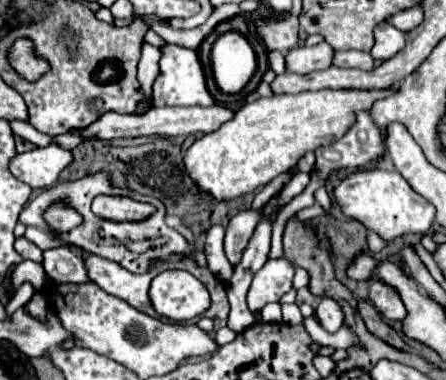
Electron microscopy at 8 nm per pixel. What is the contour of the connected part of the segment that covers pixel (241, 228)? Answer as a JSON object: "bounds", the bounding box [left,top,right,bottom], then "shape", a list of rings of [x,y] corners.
{"bounds":[225,211,261,269],"shape":[[[241,211],[229,221],[225,235],[225,255],[233,269],[239,265],[243,249],[247,247],[247,241],[259,221],[261,221],[259,211]]]}

